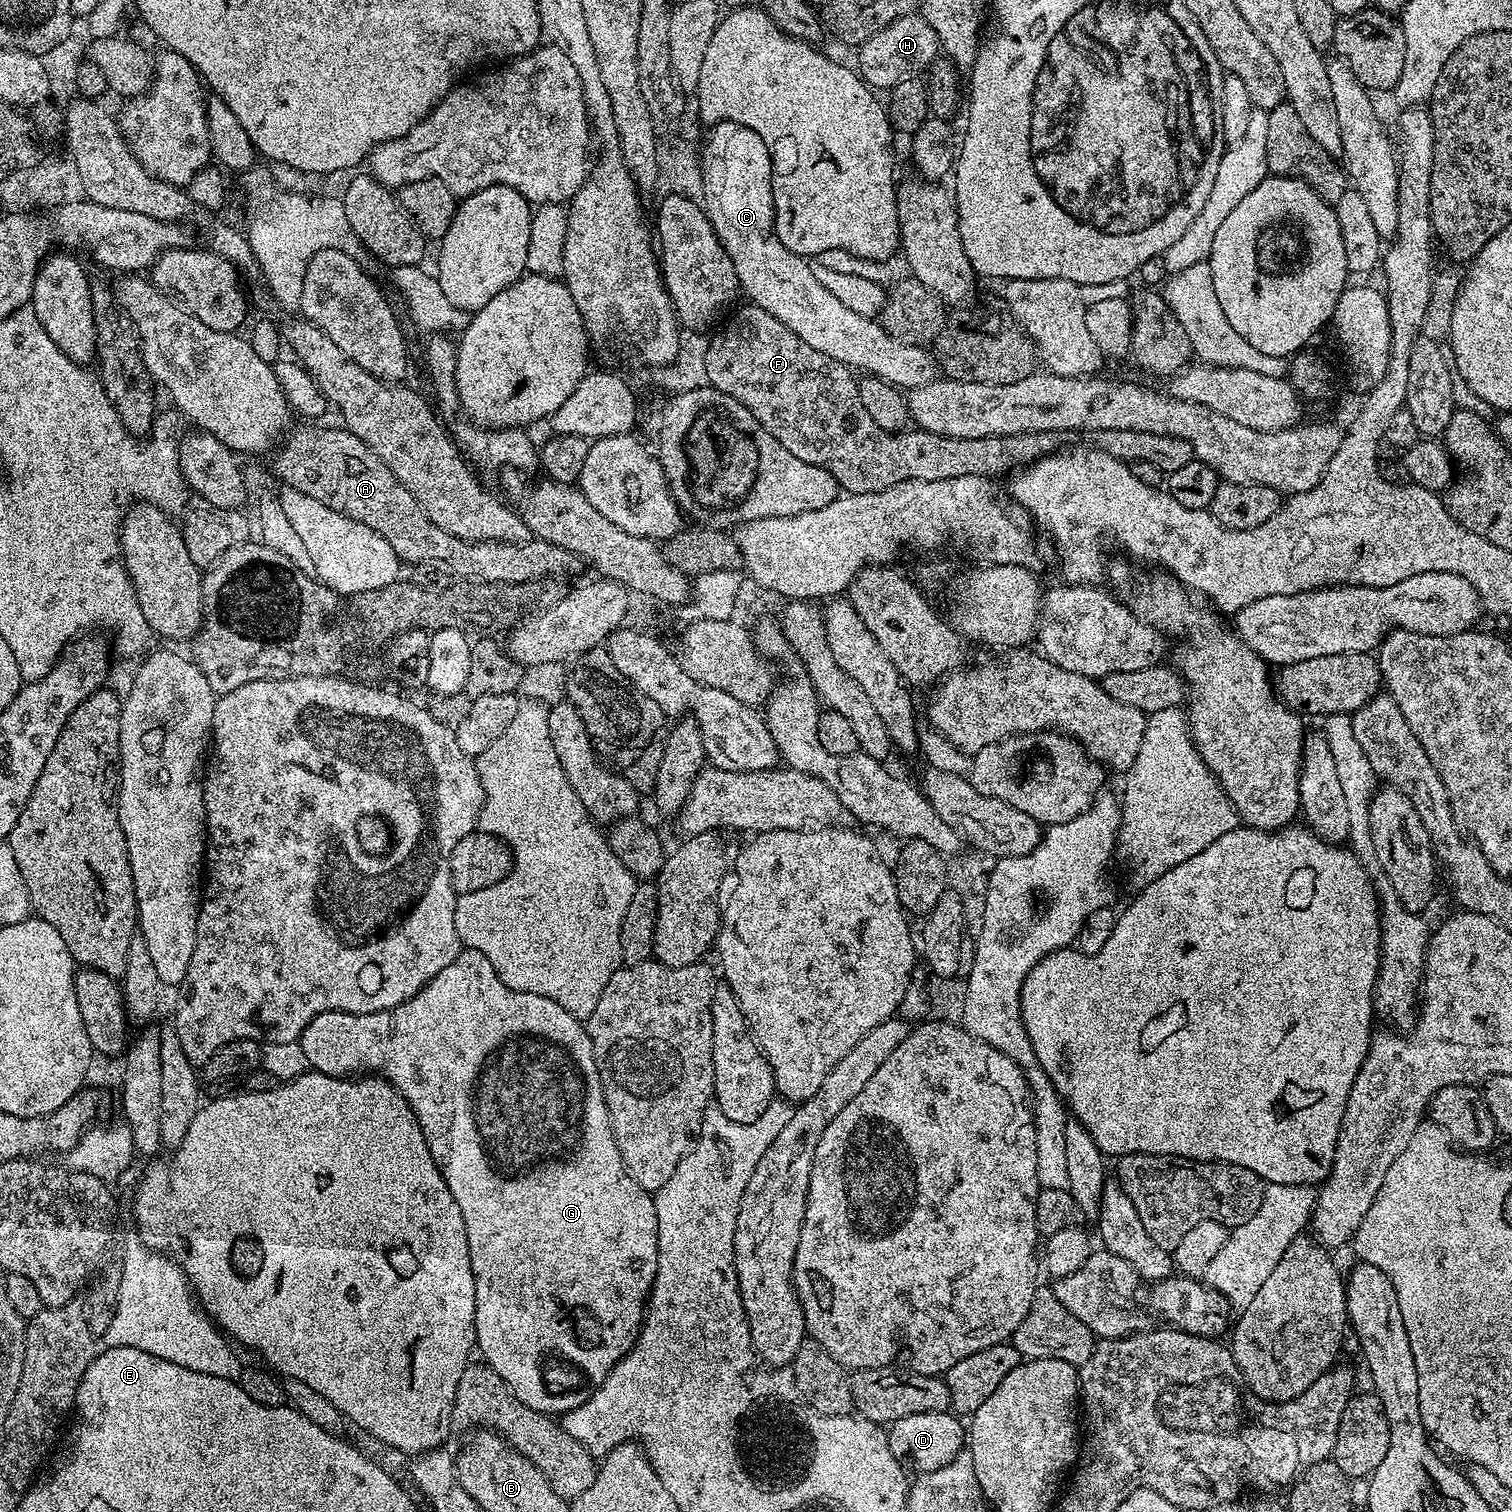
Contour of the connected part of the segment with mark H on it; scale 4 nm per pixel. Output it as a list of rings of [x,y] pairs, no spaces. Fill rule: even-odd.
[[[919,14],[903,16],[890,22],[886,30],[878,30],[878,34],[859,45],[858,52],[858,75],[873,90],[891,90],[898,82],[923,73],[941,55],[938,34],[934,34],[934,30]]]

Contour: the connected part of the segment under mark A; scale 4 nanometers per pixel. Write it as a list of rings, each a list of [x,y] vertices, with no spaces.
[[[343,427],[337,428],[300,428],[292,437],[289,435],[283,441],[282,447],[275,453],[272,460],[272,472],[281,480],[284,488],[293,488],[306,498],[318,498],[322,506],[330,506],[338,514],[346,518],[354,518],[354,522],[362,522],[362,526],[370,526],[390,544],[394,554],[405,565],[421,564],[422,562],[438,562],[450,566],[450,570],[457,577],[464,580],[481,580],[491,584],[517,584],[518,582],[530,582],[531,580],[546,580],[549,578],[565,578],[578,565],[578,557],[562,550],[562,546],[554,546],[545,540],[531,539],[526,544],[498,544],[492,540],[473,542],[471,539],[454,534],[446,534],[434,522],[430,522],[428,515],[418,506],[414,494],[394,478],[394,474],[352,432]]]

